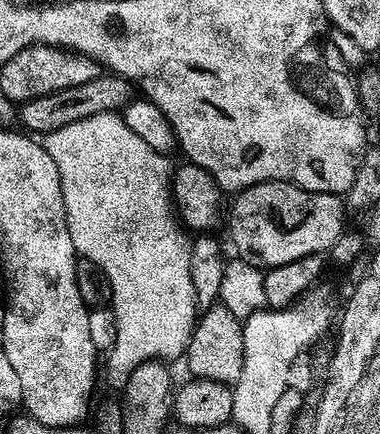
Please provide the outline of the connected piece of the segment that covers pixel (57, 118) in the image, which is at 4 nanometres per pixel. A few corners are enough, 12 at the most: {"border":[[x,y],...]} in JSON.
{"border":[[100,72],[84,84],[21,103],[34,136],[88,116],[121,111],[132,81]]}

